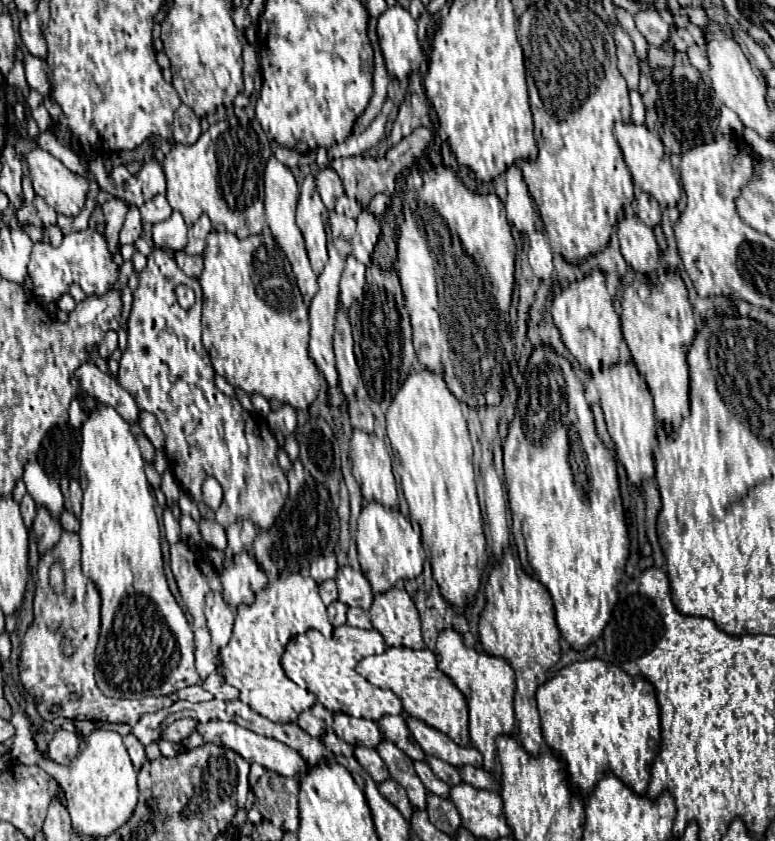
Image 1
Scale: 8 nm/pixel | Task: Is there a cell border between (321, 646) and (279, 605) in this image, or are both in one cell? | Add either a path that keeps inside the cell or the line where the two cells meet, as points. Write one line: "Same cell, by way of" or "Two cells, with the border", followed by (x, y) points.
Two cells, with the border (281, 662), (281, 657), (287, 643), (290, 643), (290, 640), (295, 635), (303, 634), (308, 630), (317, 630), (325, 637), (331, 638), (334, 628)

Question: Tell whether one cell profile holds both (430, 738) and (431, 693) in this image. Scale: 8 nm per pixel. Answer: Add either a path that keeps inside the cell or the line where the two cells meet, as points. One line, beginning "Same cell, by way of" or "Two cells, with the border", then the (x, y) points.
Two cells, with the border (404, 715), (409, 714), (411, 717), (424, 721), (427, 725), (431, 725), (431, 727), (438, 729), (441, 733), (448, 735), (457, 745), (469, 746)

